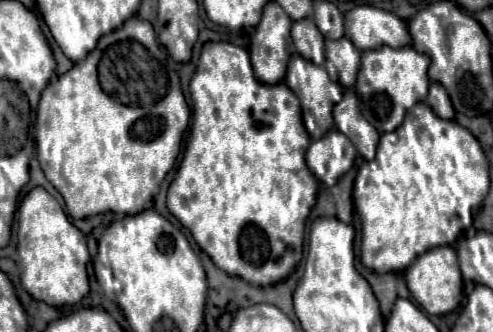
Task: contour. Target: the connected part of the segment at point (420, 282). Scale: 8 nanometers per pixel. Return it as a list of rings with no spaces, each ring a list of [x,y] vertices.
[[[438,246],[414,260],[414,264],[406,270],[406,284],[412,296],[428,314],[448,314],[456,310],[462,300],[462,276],[458,268],[458,258],[452,246]]]

